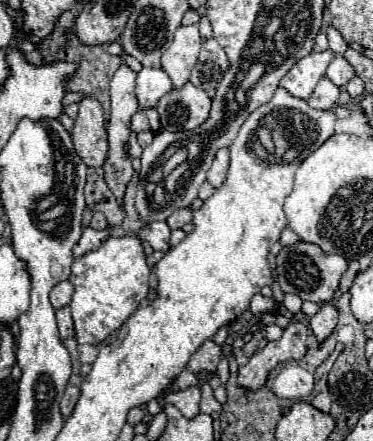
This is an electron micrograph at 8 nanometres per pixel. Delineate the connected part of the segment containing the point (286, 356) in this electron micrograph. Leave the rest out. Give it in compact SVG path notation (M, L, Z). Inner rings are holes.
M291 322L283 336L275 342L269 342L265 348L257 350L245 366L239 368L239 378L237 382L243 388L257 390L265 384L269 372L279 364L287 360L301 360L307 350L307 336L309 328L301 322Z

